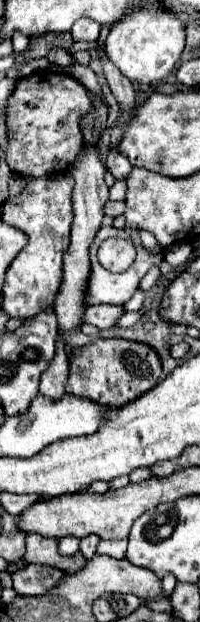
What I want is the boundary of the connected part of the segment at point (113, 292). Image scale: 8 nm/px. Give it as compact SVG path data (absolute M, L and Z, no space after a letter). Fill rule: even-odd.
M101 228L99 234L97 234L97 238L95 238L95 242L93 242L93 246L91 246L91 284L89 284L89 288L87 288L87 302L89 302L89 304L125 304L125 302L137 292L139 282L143 280L143 276L147 274L147 270L153 268L153 266L159 266L159 264L163 262L163 254L151 254L145 246L137 244L137 246L135 246L135 248L137 248L137 258L135 258L135 262L131 264L131 268L125 270L123 274L111 274L109 270L105 270L105 268L99 264L99 260L97 260L97 248L99 248L99 244L101 244L103 240L113 238L113 236L127 238L127 230Z

